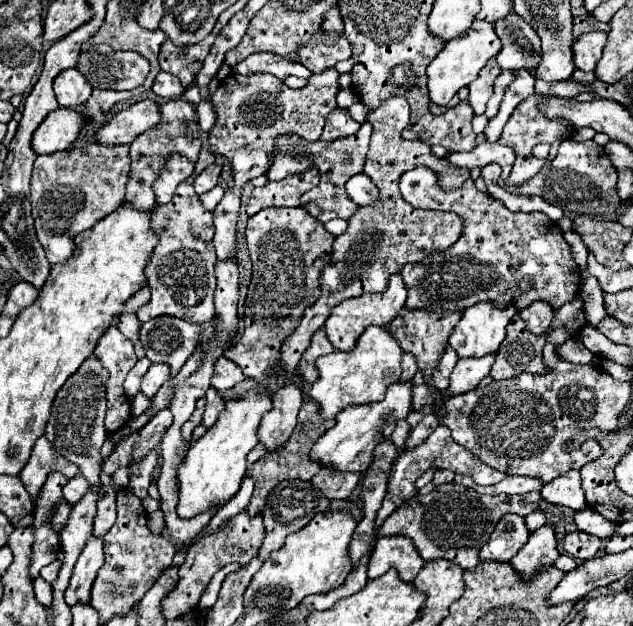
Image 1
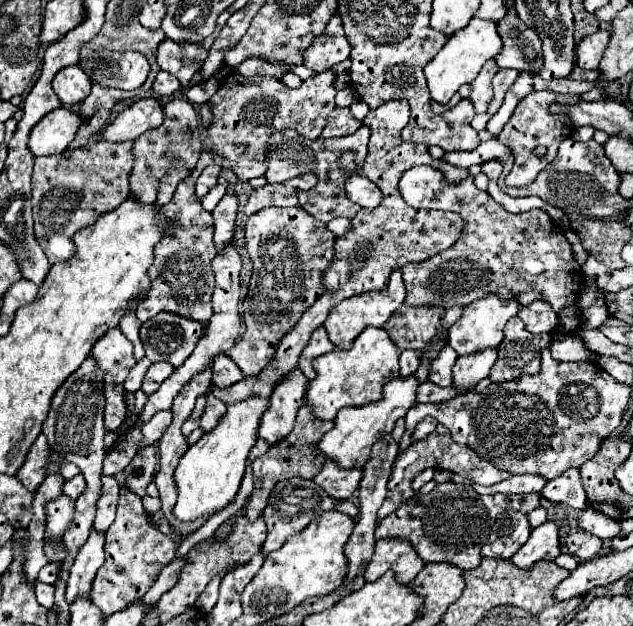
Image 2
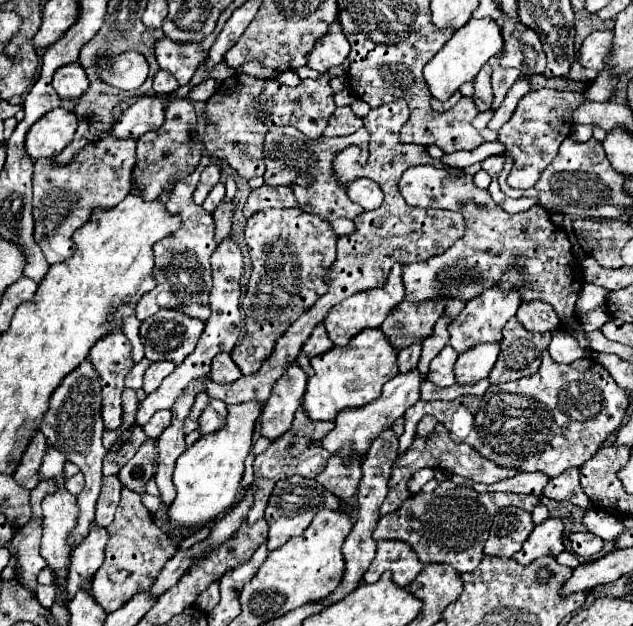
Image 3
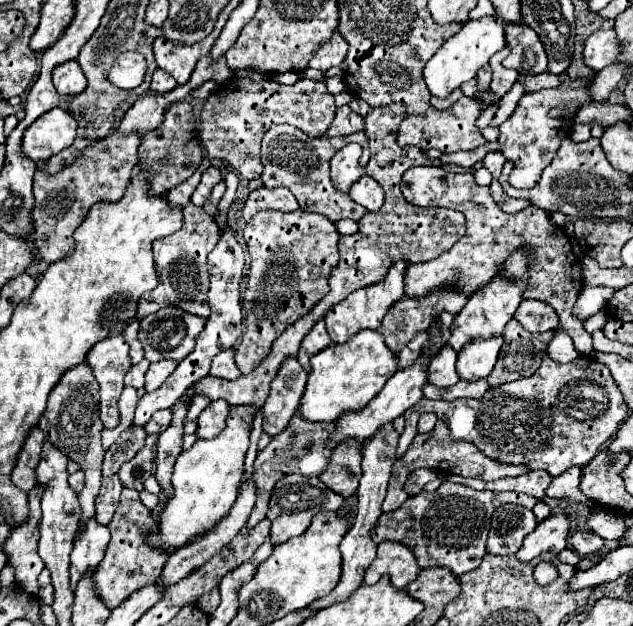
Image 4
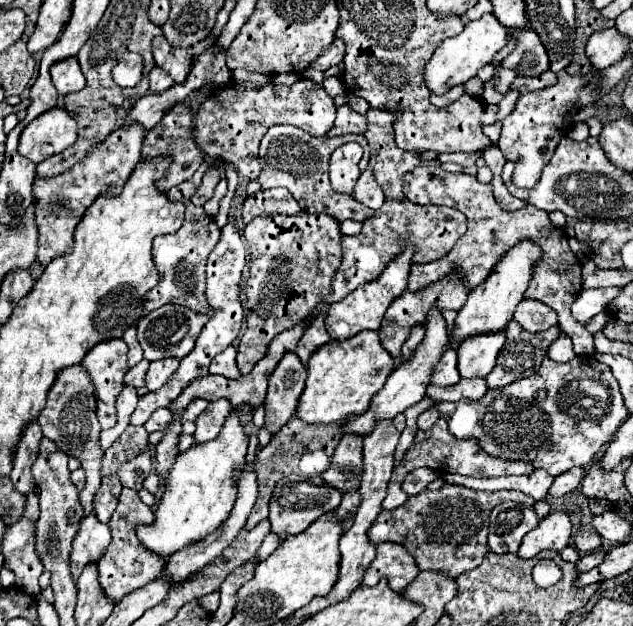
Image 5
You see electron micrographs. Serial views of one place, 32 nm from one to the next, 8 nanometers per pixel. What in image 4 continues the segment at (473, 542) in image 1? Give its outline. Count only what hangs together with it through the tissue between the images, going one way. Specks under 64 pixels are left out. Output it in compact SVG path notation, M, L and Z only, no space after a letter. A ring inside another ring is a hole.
M448 480L436 492L422 490L416 496L410 496L398 510L382 512L376 528L372 530L372 540L376 544L392 540L408 546L418 560L422 570L440 566L450 568L454 576L474 570L486 554L486 538L490 530L490 518L496 506L504 502L514 502L526 508L532 508L536 500L528 494L516 492L478 492Z

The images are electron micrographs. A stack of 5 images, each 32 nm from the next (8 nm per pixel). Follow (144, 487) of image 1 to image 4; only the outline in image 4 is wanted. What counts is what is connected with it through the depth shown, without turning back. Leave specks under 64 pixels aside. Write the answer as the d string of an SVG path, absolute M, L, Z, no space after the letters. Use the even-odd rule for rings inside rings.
M159 434L148 435L144 448L126 464L122 464L118 478L126 488L134 488L138 492L144 490L144 480L152 474L152 460L154 460L154 446Z

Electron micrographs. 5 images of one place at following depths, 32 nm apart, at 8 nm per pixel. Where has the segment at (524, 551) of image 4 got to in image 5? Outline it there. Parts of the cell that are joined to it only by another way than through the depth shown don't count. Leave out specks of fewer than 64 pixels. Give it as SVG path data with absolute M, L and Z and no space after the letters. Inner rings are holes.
M550 512L546 518L540 520L540 524L528 532L520 544L518 554L522 558L532 558L540 550L562 550L570 544L572 538L572 522L570 516L564 512Z

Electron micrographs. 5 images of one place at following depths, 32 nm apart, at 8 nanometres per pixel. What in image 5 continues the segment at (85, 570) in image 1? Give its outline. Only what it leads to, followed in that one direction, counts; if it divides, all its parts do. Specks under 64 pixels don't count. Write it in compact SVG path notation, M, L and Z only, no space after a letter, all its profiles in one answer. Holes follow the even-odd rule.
M94 512L82 516L82 520L78 524L78 534L72 540L72 554L70 554L74 580L78 580L82 568L88 562L100 560L100 556L104 554L104 550L110 544L110 538L112 538L110 528L104 522L96 520Z

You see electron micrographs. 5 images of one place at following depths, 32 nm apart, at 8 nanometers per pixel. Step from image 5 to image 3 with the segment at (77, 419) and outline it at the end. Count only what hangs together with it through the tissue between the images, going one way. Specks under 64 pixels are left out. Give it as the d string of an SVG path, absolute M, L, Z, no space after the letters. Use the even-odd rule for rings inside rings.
M84 360L84 364L80 364L80 368L72 370L60 382L60 386L52 392L48 412L44 414L44 420L40 424L40 430L44 432L48 444L52 444L56 450L60 450L86 476L86 486L78 494L80 516L78 516L78 524L70 536L72 548L78 542L82 542L82 538L88 534L90 522L94 520L94 506L96 506L96 498L98 498L100 486L102 486L102 482L100 482L102 460L106 456L106 448L102 446L102 432L104 432L104 424L102 424L102 416L100 416L102 396L100 396L100 382L98 382L98 376L94 378L94 372L96 370L90 364L90 360Z

